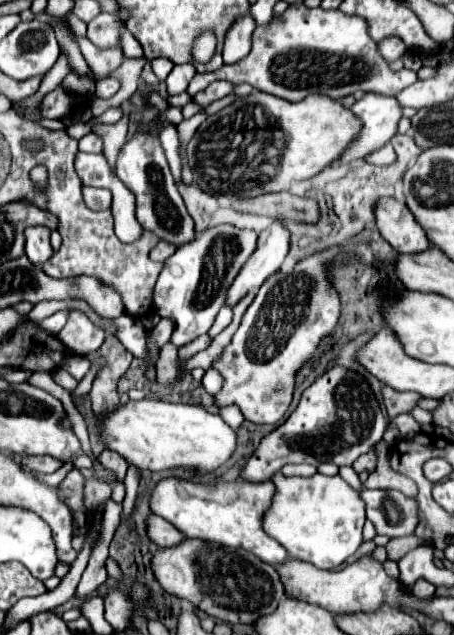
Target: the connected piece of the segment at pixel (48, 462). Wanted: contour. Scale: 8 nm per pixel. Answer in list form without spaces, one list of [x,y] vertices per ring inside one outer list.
[[[47,454],[45,456],[31,456],[29,458],[29,468],[39,470],[41,474],[51,474],[51,472],[55,472],[61,466],[63,466],[61,460],[53,458],[53,456],[47,456]]]

